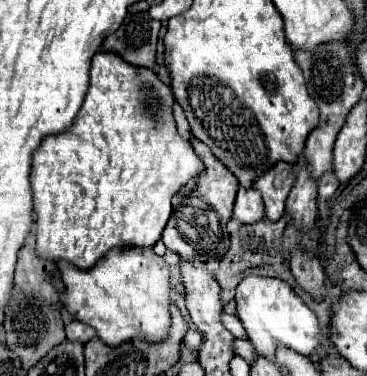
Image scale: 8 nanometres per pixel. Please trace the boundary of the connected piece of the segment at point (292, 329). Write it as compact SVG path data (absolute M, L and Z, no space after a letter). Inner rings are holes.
M247 276L237 286L237 318L243 322L243 328L249 334L251 344L259 352L259 356L267 360L275 360L277 346L287 346L303 356L313 356L319 348L321 326L313 310L285 284L277 278L263 276Z

